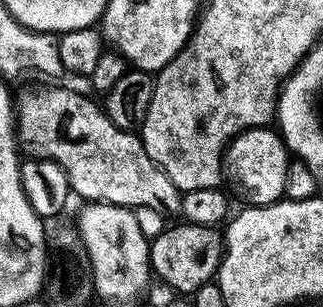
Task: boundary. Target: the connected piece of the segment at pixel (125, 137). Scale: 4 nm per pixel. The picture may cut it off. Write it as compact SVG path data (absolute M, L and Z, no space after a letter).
M59 84L17 94L17 138L22 149L36 158L54 156L65 168L72 191L87 202L109 199L118 206L157 208L164 215L178 215L183 194L145 152L142 137L117 128L85 95L55 85Z

